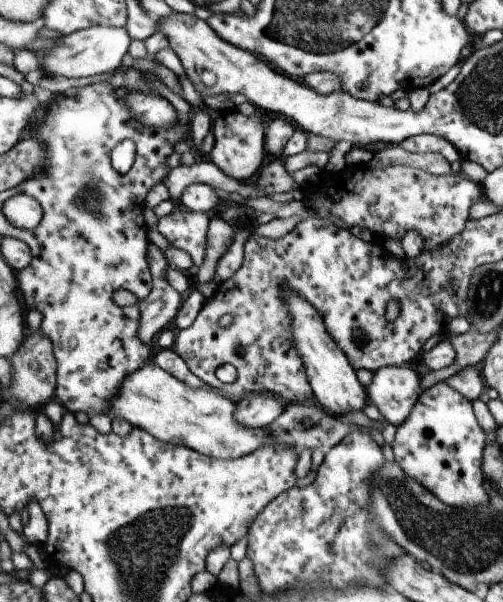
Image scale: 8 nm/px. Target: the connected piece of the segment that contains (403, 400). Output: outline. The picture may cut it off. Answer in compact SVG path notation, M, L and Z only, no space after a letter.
M384 366L367 387L370 403L396 428L409 417L424 393L422 377L410 367Z

